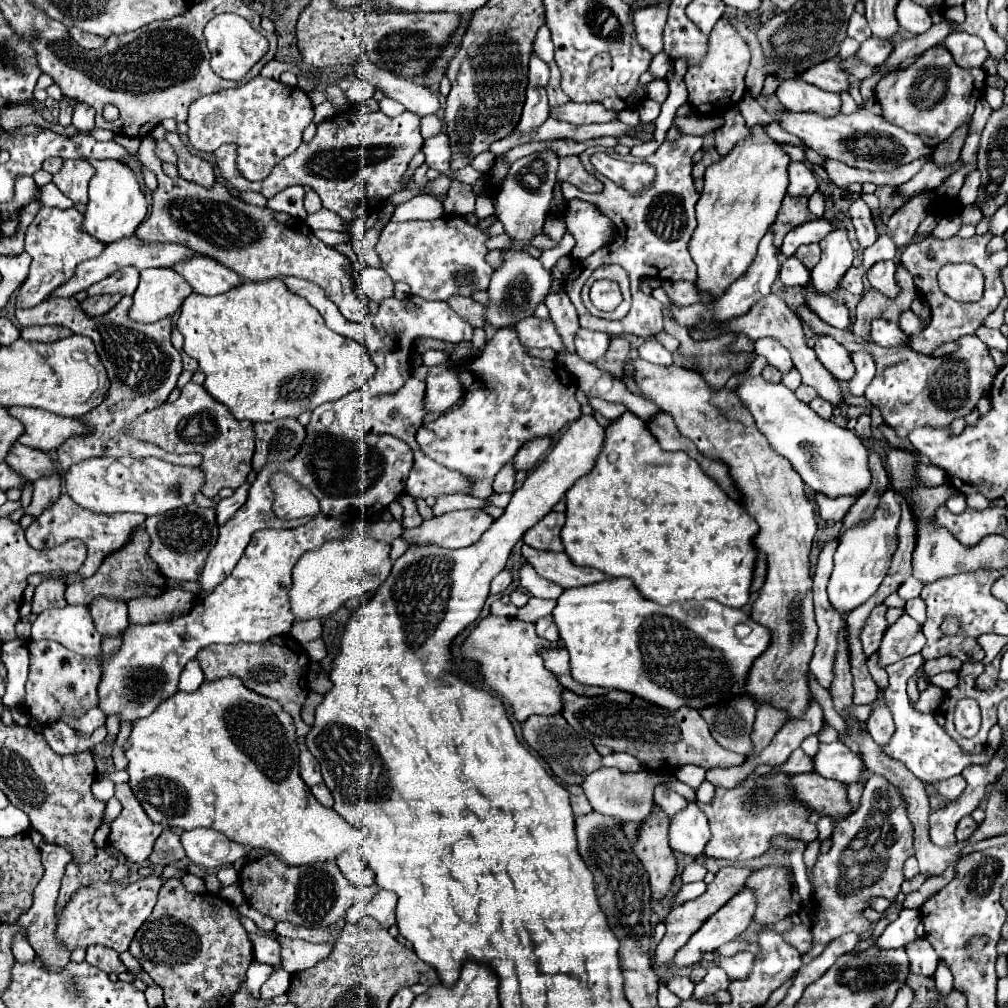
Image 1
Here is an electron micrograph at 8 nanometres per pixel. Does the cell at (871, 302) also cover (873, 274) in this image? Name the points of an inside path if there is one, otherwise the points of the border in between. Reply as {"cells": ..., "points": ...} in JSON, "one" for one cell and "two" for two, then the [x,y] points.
{"cells":"two","points":[[869,287],[878,290],[878,293],[883,294],[887,298],[896,298],[900,294],[900,286],[896,281],[898,262]]}

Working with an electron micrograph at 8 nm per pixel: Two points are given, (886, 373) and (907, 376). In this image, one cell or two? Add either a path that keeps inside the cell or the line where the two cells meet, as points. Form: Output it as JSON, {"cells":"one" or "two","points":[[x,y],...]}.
{"cells":"one","points":[[896,373]]}

